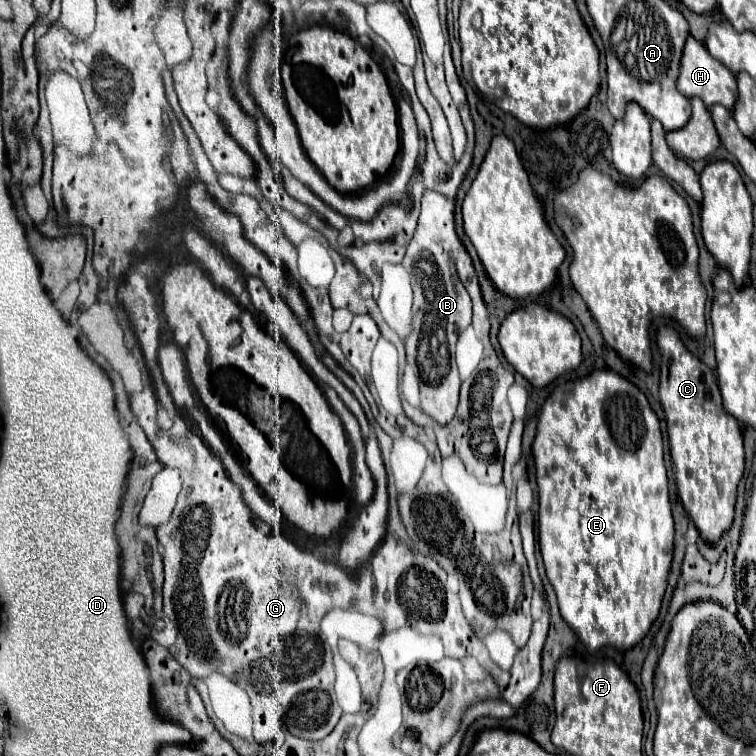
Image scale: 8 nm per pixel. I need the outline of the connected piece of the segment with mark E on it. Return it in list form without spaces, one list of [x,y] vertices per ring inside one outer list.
[[[608,369],[594,371],[574,381],[568,389],[556,389],[556,393],[552,393],[546,399],[540,411],[538,433],[532,445],[532,453],[536,461],[536,481],[538,481],[538,491],[540,491],[540,499],[538,499],[540,501],[540,513],[538,513],[540,541],[538,543],[540,543],[540,553],[544,557],[546,575],[556,591],[558,607],[564,621],[570,625],[570,629],[580,637],[580,641],[588,647],[590,652],[606,645],[622,649],[622,651],[632,649],[636,643],[642,641],[642,637],[648,633],[650,625],[658,617],[664,589],[668,583],[672,549],[674,549],[674,521],[672,521],[672,511],[670,511],[670,501],[668,501],[668,477],[666,477],[666,465],[664,465],[662,431],[660,431],[660,421],[656,413],[650,409],[644,393],[638,387],[634,387],[630,381],[626,381],[622,375]]]

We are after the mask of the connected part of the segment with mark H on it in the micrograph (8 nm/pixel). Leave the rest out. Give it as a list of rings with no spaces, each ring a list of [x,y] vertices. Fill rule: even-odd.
[[[688,37],[684,55],[682,55],[682,65],[680,65],[680,77],[678,77],[678,91],[684,97],[700,97],[706,107],[712,107],[716,103],[724,105],[726,109],[734,109],[736,99],[738,99],[738,85],[736,85],[736,75],[732,75],[730,69],[726,69],[720,61],[716,61],[708,49],[704,49],[704,43],[698,43],[694,37]]]

